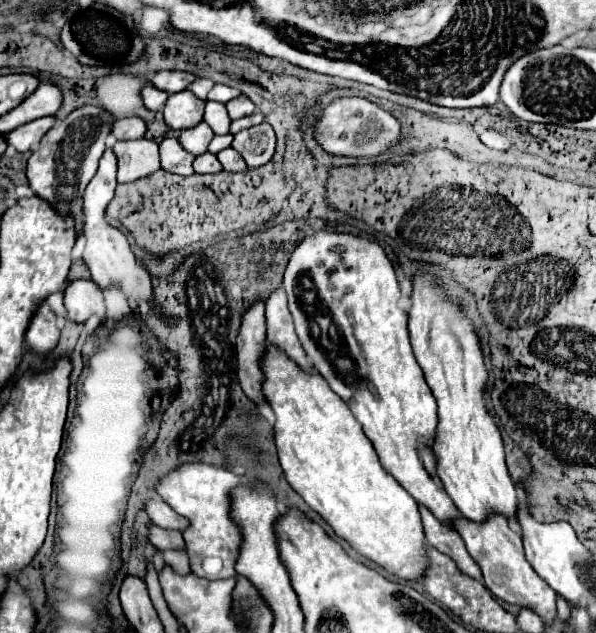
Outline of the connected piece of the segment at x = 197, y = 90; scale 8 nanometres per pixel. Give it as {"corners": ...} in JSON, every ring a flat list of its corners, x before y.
{"corners":[[197,78,193,84,189,84,189,90,191,90,193,94,197,94,201,100,207,100,209,88,211,88,211,84,209,84,207,78]]}

